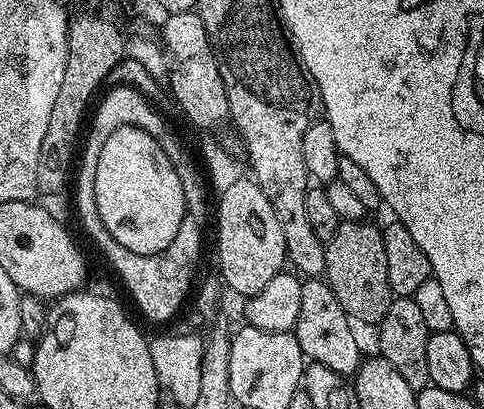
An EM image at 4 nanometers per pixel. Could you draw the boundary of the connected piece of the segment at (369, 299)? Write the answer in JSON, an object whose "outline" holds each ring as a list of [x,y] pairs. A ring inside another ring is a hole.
{"outline":[[[369,220],[360,222],[341,222],[331,236],[331,240],[325,243],[325,273],[323,275],[329,283],[331,292],[335,292],[335,300],[343,304],[343,312],[348,314],[354,323],[366,322],[370,328],[376,327],[387,316],[387,308],[391,308],[395,295],[391,292],[391,284],[387,281],[387,251],[383,248],[382,227],[372,226]]]}

